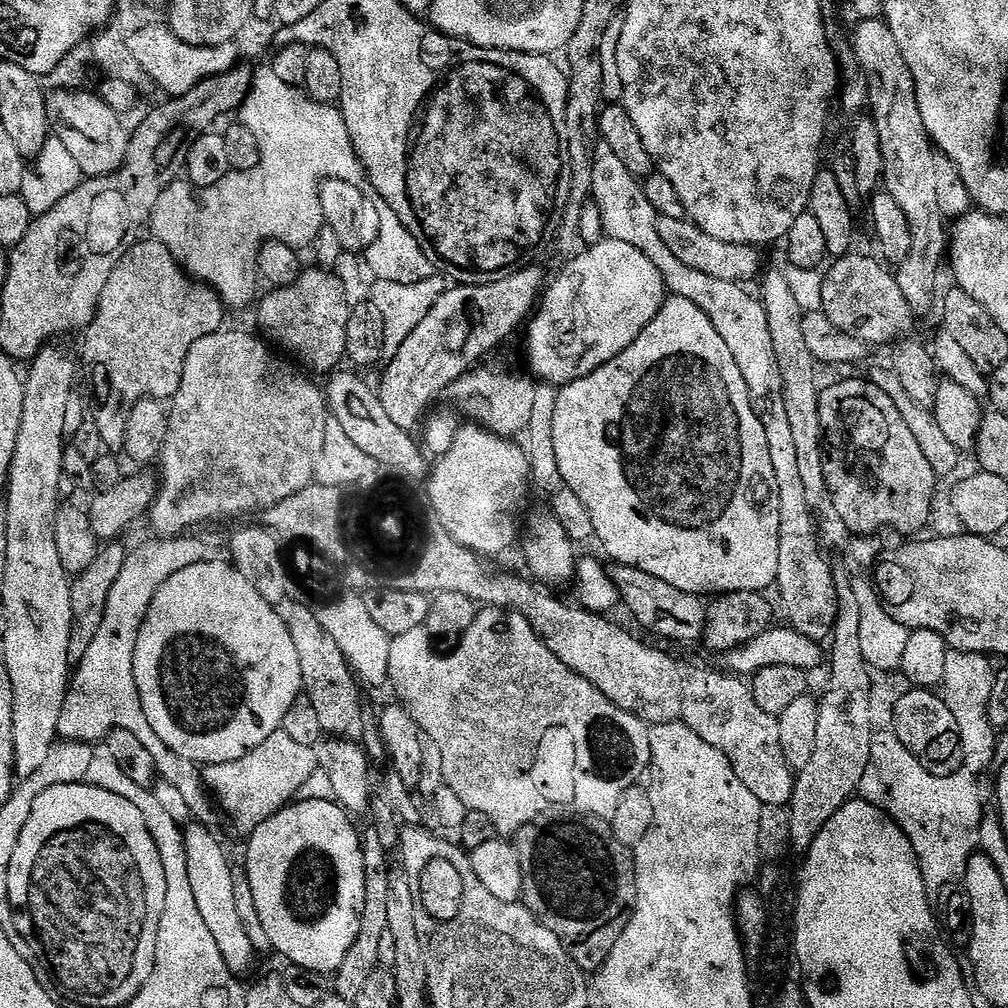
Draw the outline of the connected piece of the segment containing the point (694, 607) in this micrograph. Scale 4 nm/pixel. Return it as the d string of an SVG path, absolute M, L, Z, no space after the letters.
M617 567L614 579L621 592L623 607L632 611L633 618L646 631L664 640L677 640L680 644L688 644L691 640L703 641L708 626L709 605L703 604L697 593L678 590L678 586L670 586L670 582L662 582L662 578L654 578L637 568Z

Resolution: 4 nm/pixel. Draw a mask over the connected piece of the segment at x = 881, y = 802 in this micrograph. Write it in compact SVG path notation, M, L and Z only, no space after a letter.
M888 734L888 736L877 735L872 742L872 762L866 772L866 778L860 783L859 795L867 802L867 804L873 804L876 808L881 808L892 821L899 826L902 831L910 838L910 844L914 846L914 852L916 854L916 860L920 863L920 869L922 870L922 876L926 882L926 886L929 890L939 889L941 886L949 882L963 881L969 864L973 860L973 857L977 855L980 848L980 837L982 835L982 829L980 829L980 823L984 820L984 800L980 797L980 788L971 780L970 777L964 776L965 774L957 774L955 776L935 776L930 770L926 770L922 766L922 762L918 758L914 758L914 754L910 754L910 750L906 750L906 746L902 746L902 742L894 734Z

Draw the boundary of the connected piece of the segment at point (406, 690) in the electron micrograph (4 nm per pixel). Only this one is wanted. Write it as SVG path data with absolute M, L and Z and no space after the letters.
M493 608L491 610L480 610L477 611L476 621L472 623L470 626L470 630L464 633L462 639L459 641L460 649L457 650L453 656L448 658L442 658L438 653L432 649L432 644L434 644L433 637L428 635L427 627L419 628L418 630L410 630L410 634L402 634L401 636L395 637L392 641L392 645L390 646L390 662L389 662L389 681L391 687L396 687L396 696L401 700L403 711L408 712L414 718L414 722L418 722L418 726L420 727L420 731L424 733L425 737L429 741L434 740L436 742L436 748L440 751L439 759L442 761L442 776L446 781L446 784L449 788L452 788L453 794L455 794L458 798L465 803L465 806L468 807L469 813L475 814L476 812L480 816L485 816L486 819L489 820L490 823L493 824L494 827L497 828L497 833L500 834L508 834L504 832L516 832L519 828L524 828L527 824L532 824L535 822L539 816L548 816L551 812L564 812L570 808L572 808L573 817L576 818L584 818L580 816L604 816L604 818L611 818L613 814L618 810L618 804L622 802L622 798L626 794L626 790L630 790L631 788L637 787L641 783L640 780L644 775L647 774L648 768L653 767L652 762L652 747L650 746L650 728L649 725L645 724L643 720L638 719L633 712L627 712L626 710L622 710L618 706L614 704L606 696L606 694L599 692L598 689L592 685L590 682L586 680L586 678L579 676L577 672L572 670L570 666L566 664L566 662L562 662L562 658L558 656L558 654L552 652L550 650L550 646L544 643L539 632L533 628L531 621L526 619L522 614L518 614L517 612L509 612L503 608Z

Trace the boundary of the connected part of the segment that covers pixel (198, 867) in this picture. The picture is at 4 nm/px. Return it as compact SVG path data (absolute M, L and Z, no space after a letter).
M208 826L189 827L184 833L184 844L188 854L188 873L190 884L194 890L195 901L198 902L199 913L206 921L210 934L214 934L214 942L218 942L218 950L222 950L222 958L232 972L243 974L252 964L252 959L258 956L256 947L252 945L250 934L242 924L242 917L238 915L237 900L234 889L238 887L238 880L232 873L232 864L220 845L220 840L211 832Z

